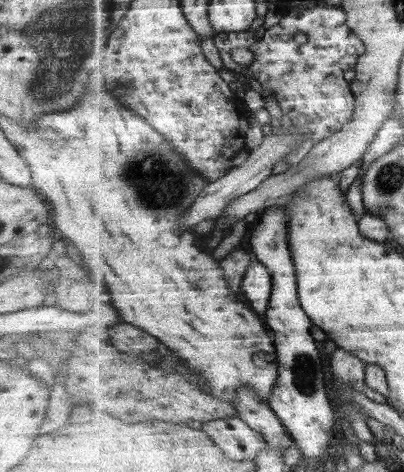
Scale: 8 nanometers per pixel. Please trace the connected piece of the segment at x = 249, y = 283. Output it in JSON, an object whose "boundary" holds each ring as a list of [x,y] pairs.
{"boundary":[[[255,258],[246,270],[242,292],[248,299],[250,307],[259,315],[264,315],[270,305],[270,296],[274,289],[274,278],[271,271]]]}

